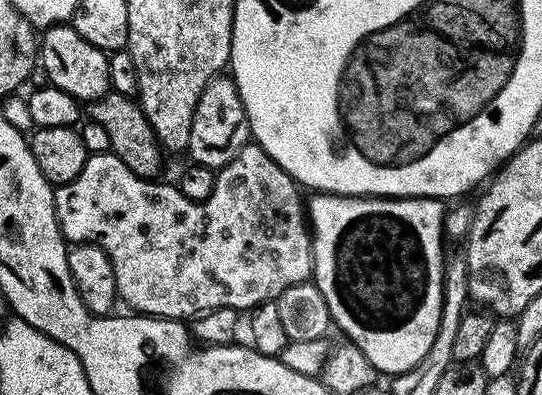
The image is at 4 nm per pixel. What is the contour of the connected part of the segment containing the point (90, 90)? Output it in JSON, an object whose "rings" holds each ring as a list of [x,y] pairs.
{"rings":[[[62,24],[60,26],[48,27],[39,38],[39,66],[47,77],[48,85],[55,88],[63,88],[71,96],[75,96],[78,102],[88,104],[99,100],[105,94],[110,93],[109,85],[109,54],[106,51],[95,48],[95,44],[87,44],[79,32],[75,32],[72,24]]]}

